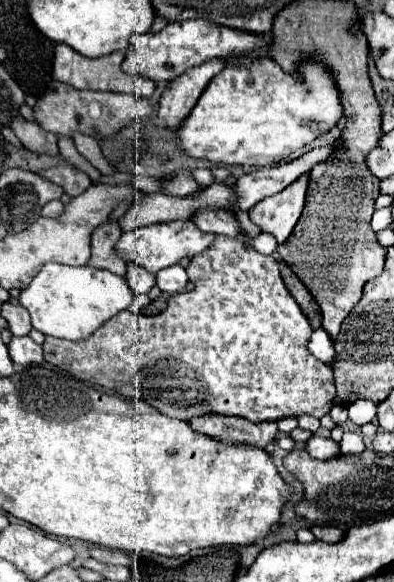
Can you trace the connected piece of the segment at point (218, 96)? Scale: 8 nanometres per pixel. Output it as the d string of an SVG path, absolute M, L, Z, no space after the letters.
M261 58L247 64L229 64L217 74L205 92L201 94L199 102L195 104L193 112L185 120L185 124L177 130L181 138L181 146L193 158L205 158L211 162L223 164L249 164L249 166L271 166L275 162L285 160L291 152L309 146L317 136L331 130L343 110L339 104L337 87L331 78L331 73L320 62L303 60L299 64L299 80L293 80L289 74L281 70L277 62L271 58Z

